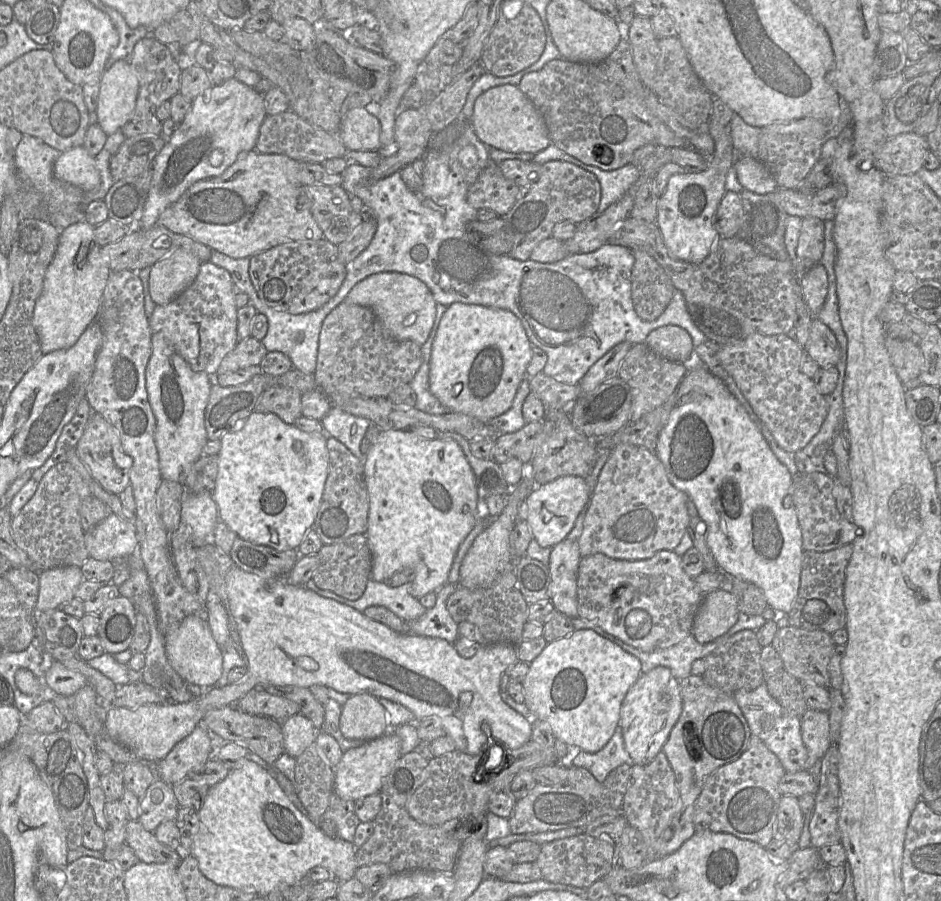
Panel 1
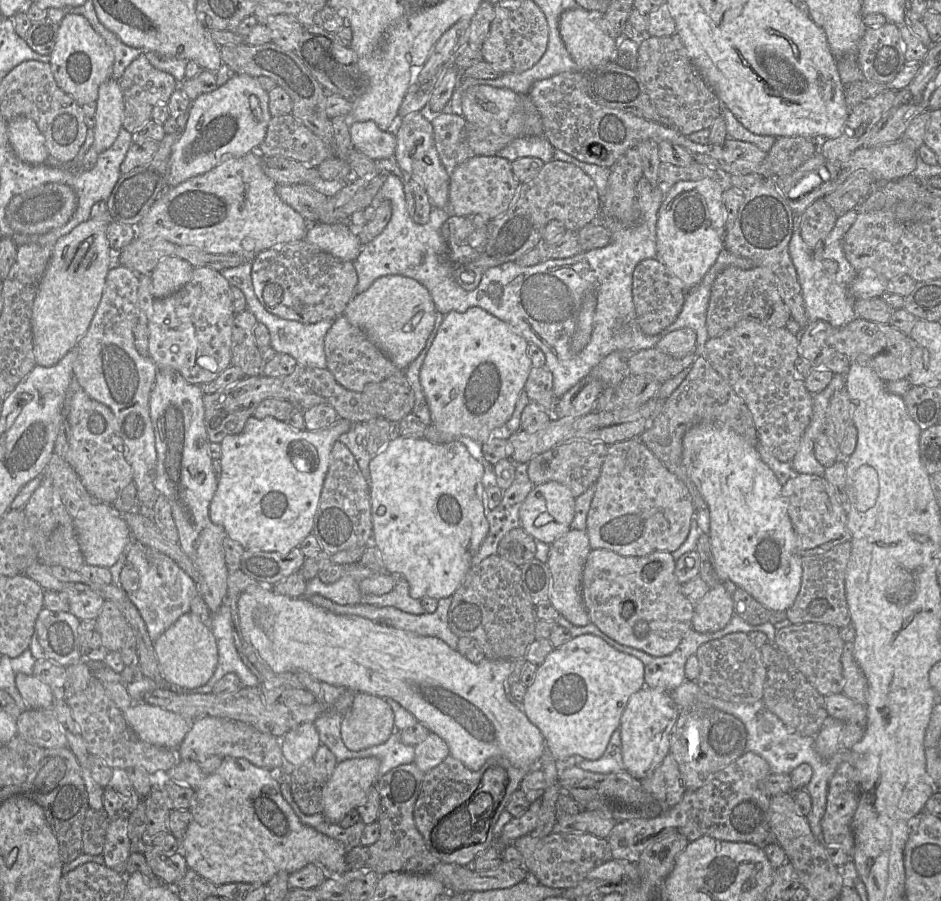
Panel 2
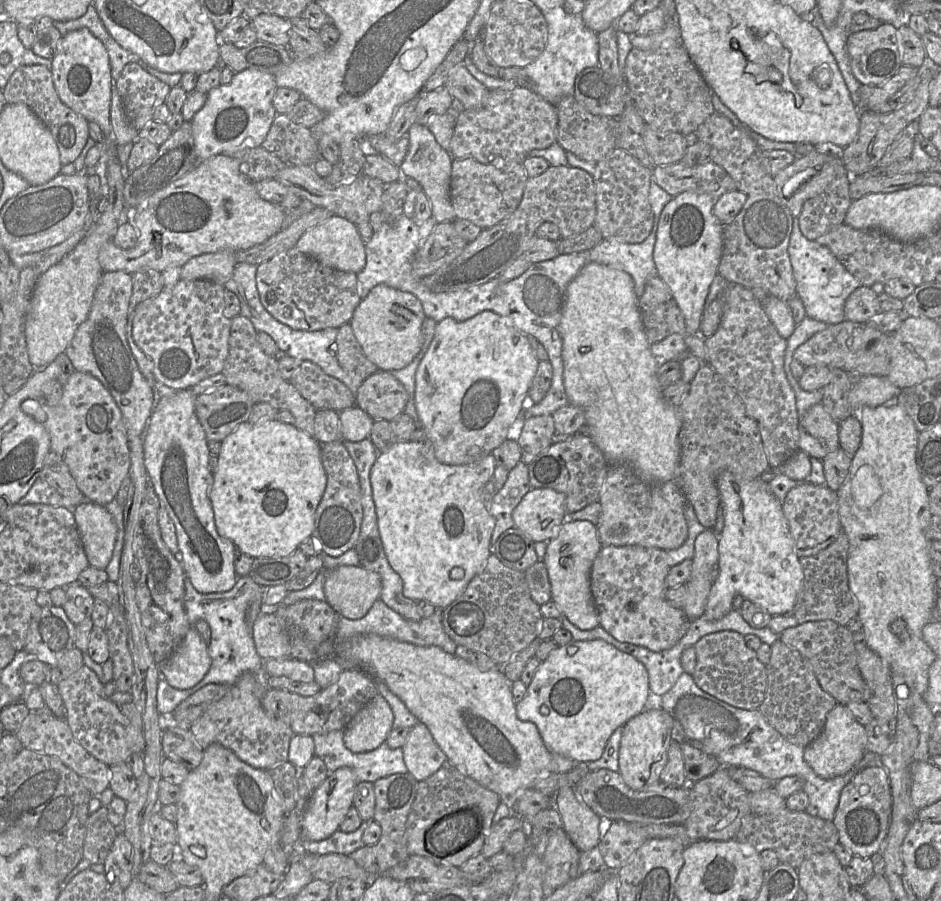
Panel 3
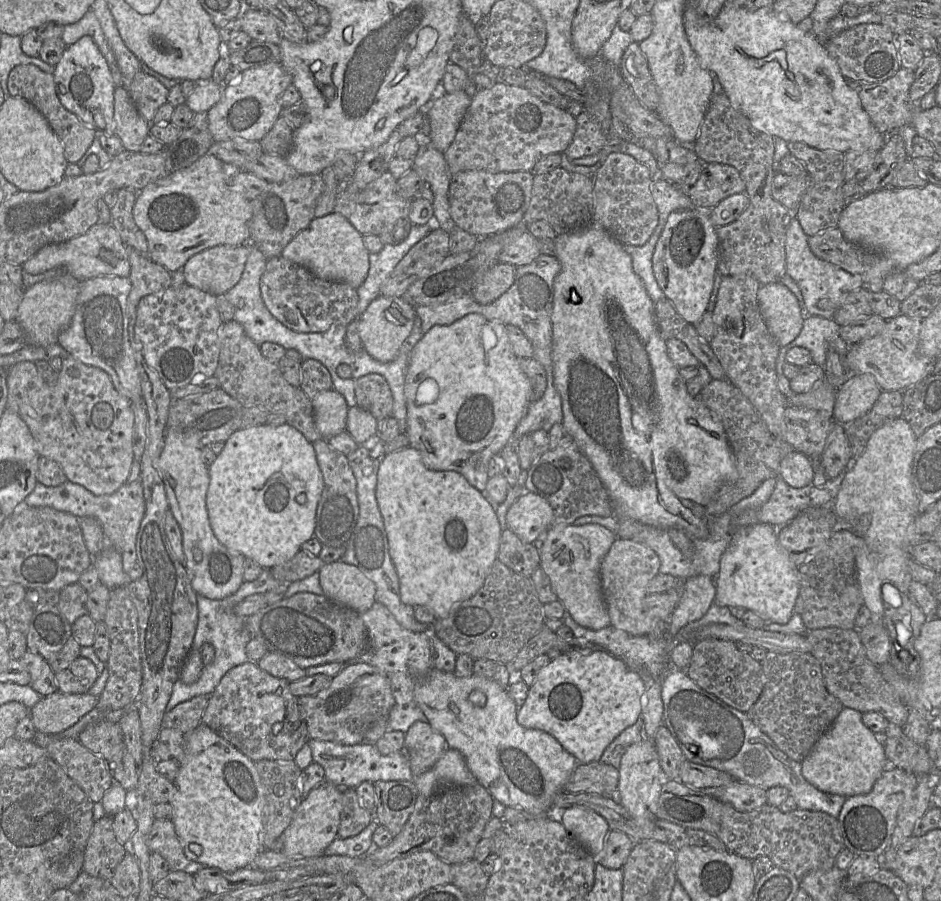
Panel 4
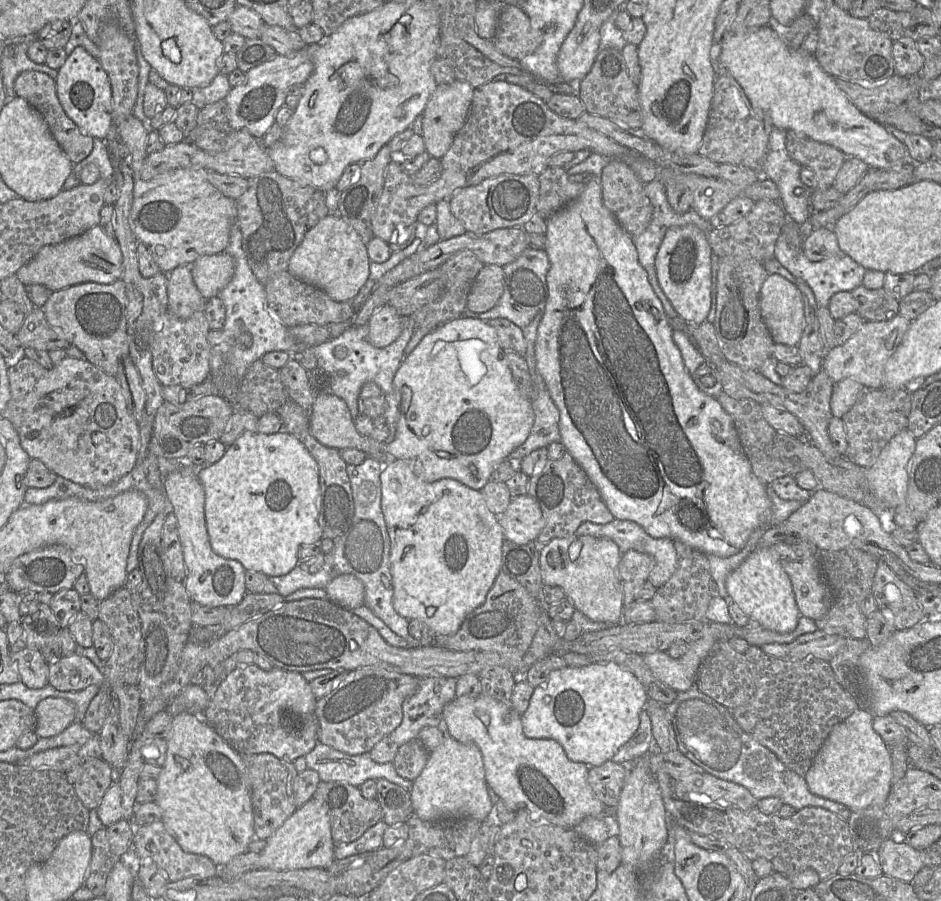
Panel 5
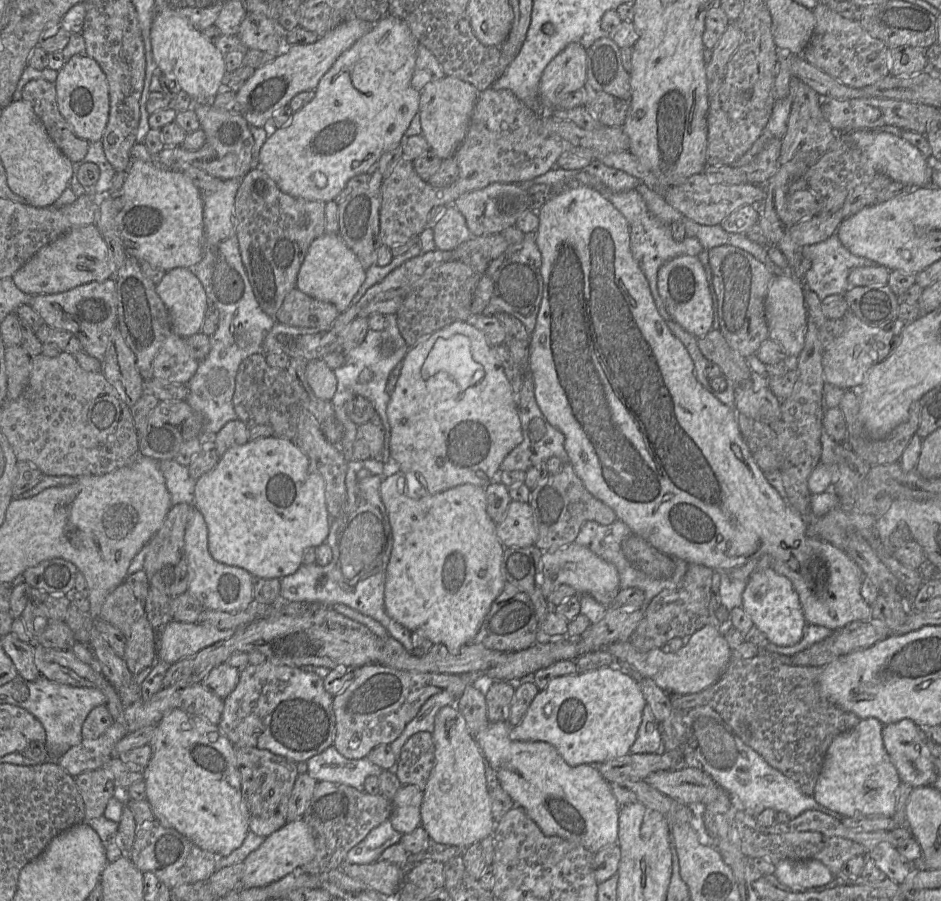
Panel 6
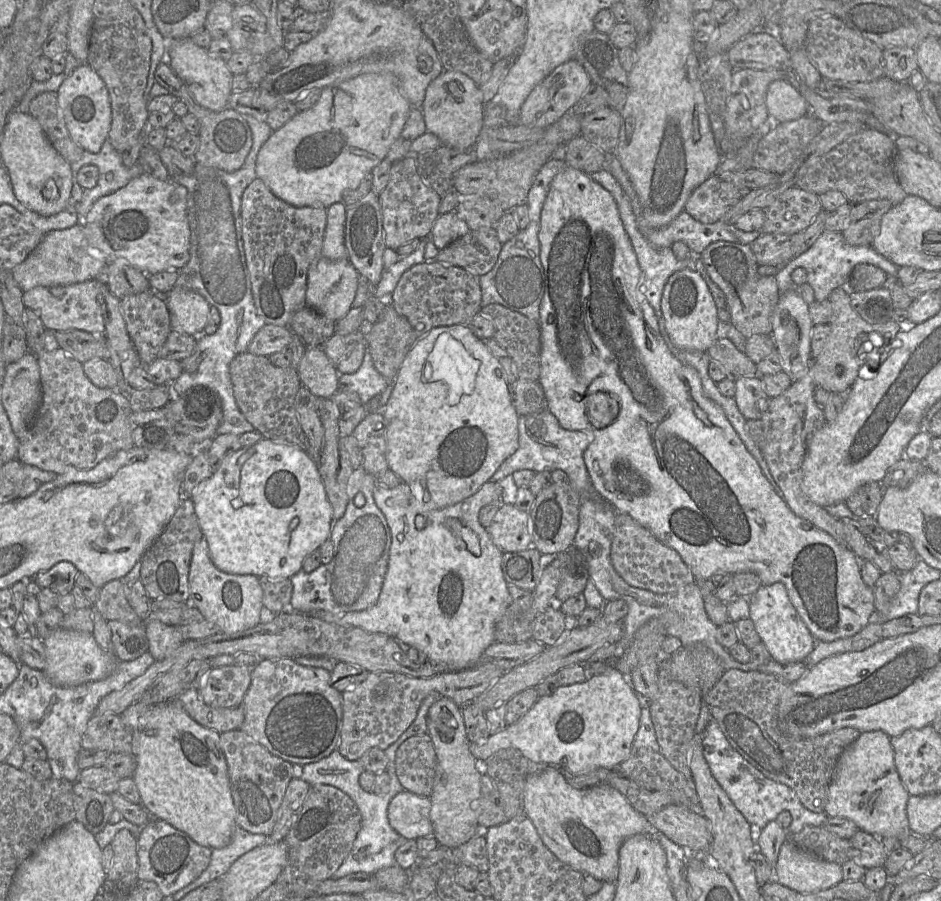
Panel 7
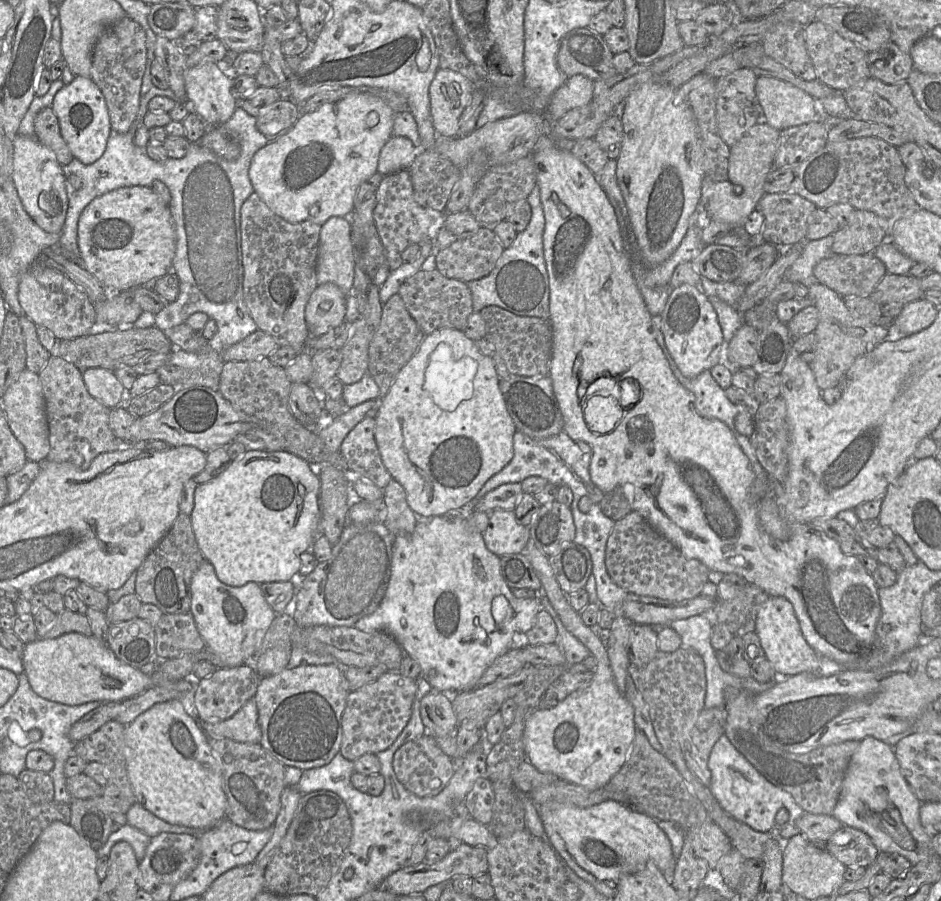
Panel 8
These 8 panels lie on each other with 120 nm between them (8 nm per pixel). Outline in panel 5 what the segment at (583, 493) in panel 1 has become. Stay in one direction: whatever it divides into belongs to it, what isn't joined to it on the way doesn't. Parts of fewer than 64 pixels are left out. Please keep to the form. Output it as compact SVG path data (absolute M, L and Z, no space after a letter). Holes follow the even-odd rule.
M529 494L512 497L506 510L497 516L505 539L518 545L535 541L544 527L544 517L541 508Z

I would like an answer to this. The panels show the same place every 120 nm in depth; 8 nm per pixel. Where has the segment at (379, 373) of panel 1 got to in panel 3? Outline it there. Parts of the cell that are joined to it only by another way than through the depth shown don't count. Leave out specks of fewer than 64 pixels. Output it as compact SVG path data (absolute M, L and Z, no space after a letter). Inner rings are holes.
M349 323L338 328L335 340L336 357L339 365L348 375L367 379L379 369L365 356Z

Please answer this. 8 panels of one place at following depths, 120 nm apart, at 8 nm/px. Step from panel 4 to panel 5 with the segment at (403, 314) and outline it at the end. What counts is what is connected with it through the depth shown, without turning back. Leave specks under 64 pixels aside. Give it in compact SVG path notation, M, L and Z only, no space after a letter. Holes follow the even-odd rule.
M385 304L372 314L367 325L370 344L376 348L385 348L400 336L402 317L392 306Z

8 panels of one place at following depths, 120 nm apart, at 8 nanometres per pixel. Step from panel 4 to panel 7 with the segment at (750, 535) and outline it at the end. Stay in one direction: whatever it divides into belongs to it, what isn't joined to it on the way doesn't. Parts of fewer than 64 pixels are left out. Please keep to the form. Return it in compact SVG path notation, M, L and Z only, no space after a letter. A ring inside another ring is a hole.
M781 582L761 585L749 598L749 607L749 617L771 658L781 664L804 662L814 649L815 638L791 603L785 585Z

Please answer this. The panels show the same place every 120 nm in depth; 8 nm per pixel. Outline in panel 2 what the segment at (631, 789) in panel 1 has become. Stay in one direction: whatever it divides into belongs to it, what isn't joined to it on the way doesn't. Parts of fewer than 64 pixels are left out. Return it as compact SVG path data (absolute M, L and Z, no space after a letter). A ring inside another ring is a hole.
M669 753L652 775L640 782L643 789L657 799L664 808L674 807L686 792L678 764Z

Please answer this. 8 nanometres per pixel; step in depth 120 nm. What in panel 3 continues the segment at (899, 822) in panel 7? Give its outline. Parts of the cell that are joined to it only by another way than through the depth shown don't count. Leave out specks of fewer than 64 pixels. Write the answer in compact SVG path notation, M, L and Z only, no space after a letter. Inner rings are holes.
M837 703L827 716L821 734L804 748L804 760L821 778L831 779L854 769L865 750L865 726L855 720L846 705Z

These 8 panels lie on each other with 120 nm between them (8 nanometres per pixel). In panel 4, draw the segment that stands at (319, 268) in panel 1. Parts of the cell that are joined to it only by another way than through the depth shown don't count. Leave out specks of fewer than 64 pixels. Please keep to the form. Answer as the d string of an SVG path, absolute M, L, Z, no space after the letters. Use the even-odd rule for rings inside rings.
M282 255L267 260L260 279L262 299L270 313L287 328L303 333L325 332L332 326L348 325L357 318L357 289L347 283L328 281Z

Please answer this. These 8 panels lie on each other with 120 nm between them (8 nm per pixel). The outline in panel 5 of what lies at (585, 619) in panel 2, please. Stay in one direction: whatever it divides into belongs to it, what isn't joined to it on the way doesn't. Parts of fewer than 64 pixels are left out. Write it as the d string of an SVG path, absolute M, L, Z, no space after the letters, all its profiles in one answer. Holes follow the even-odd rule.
M573 535L552 539L540 551L542 582L561 587L575 608L591 620L619 624L624 608L618 576L621 555L618 545L609 538Z

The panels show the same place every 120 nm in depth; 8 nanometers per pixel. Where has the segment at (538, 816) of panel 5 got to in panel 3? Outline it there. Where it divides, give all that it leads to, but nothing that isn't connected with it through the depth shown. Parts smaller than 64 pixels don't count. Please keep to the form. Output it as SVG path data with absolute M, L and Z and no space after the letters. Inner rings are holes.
M375 634L358 635L343 643L335 639L331 641L335 648L330 657L336 658L343 669L361 670L376 682L383 682L419 722L428 727L448 761L482 786L497 793L502 801L511 804L521 791L533 788L538 777L546 771L565 773L578 765L573 759L551 752L536 724L518 718L511 682L501 665L496 669L480 671L469 661L448 654L437 646L417 646Z

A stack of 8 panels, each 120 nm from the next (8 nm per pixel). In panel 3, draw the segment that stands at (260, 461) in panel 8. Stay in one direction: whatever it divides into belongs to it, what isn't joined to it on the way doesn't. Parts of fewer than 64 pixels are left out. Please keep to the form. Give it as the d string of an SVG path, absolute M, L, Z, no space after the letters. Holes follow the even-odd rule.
M267 419L257 423L241 423L231 434L222 440L221 450L218 454L218 465L214 472L214 480L210 490L210 501L214 513L214 522L218 534L229 539L237 549L251 556L258 557L284 557L291 555L299 545L312 535L315 514L321 501L327 483L327 476L321 460L321 444L294 424L283 423L277 419Z

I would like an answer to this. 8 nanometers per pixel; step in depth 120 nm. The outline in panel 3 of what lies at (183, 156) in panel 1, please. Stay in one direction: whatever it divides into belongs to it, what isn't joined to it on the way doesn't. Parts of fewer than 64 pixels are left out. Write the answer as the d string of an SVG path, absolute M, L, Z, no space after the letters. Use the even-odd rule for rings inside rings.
M245 69L235 73L229 84L210 89L205 104L191 119L199 160L203 161L218 154L235 154L244 148L261 146L277 114L272 104L277 88L275 75Z

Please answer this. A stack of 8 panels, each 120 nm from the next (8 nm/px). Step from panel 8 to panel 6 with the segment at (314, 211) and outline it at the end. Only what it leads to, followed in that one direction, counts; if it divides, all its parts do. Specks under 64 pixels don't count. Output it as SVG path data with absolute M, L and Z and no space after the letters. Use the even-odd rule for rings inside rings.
M387 14L377 21L367 34L358 39L336 59L331 68L319 80L314 90L315 96L313 99L298 111L295 111L287 125L278 128L274 134L265 141L260 150L259 166L277 184L282 192L293 197L311 201L335 201L349 179L360 174L370 174L376 167L382 154L401 144L403 135L408 129L413 117L419 111L421 92L414 89L411 85L418 45L419 41L413 35L409 26L403 20Z

